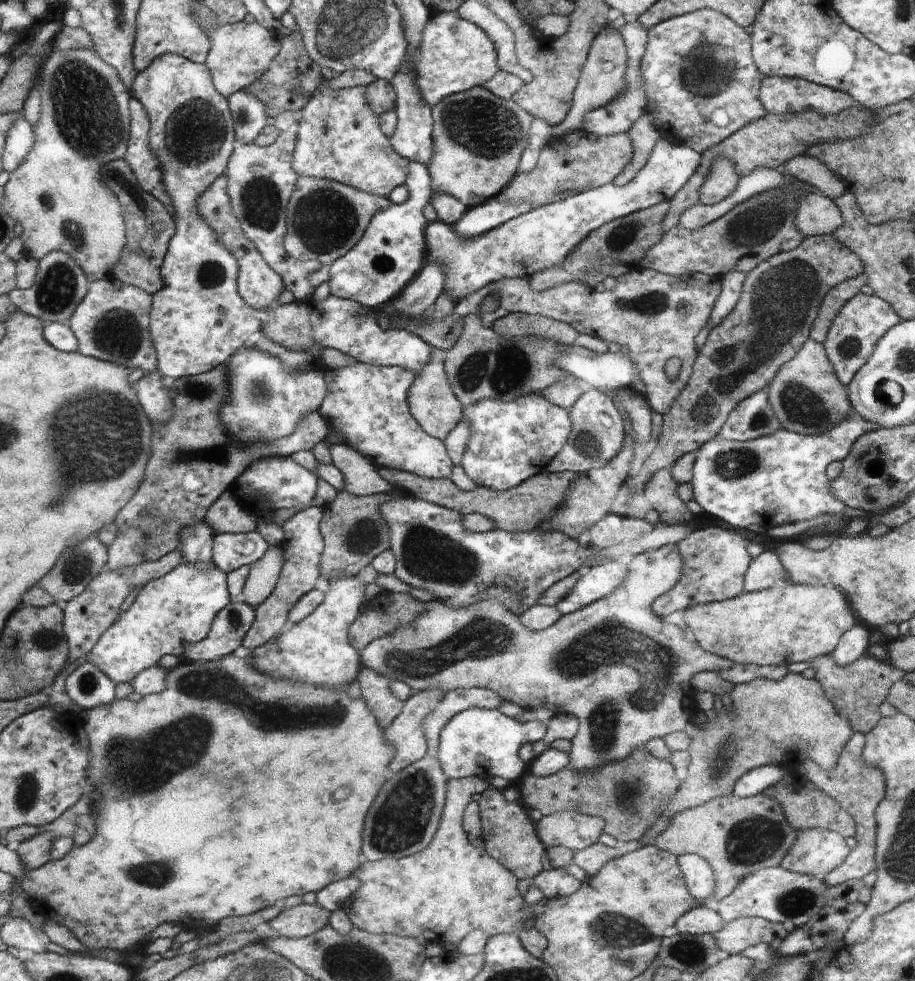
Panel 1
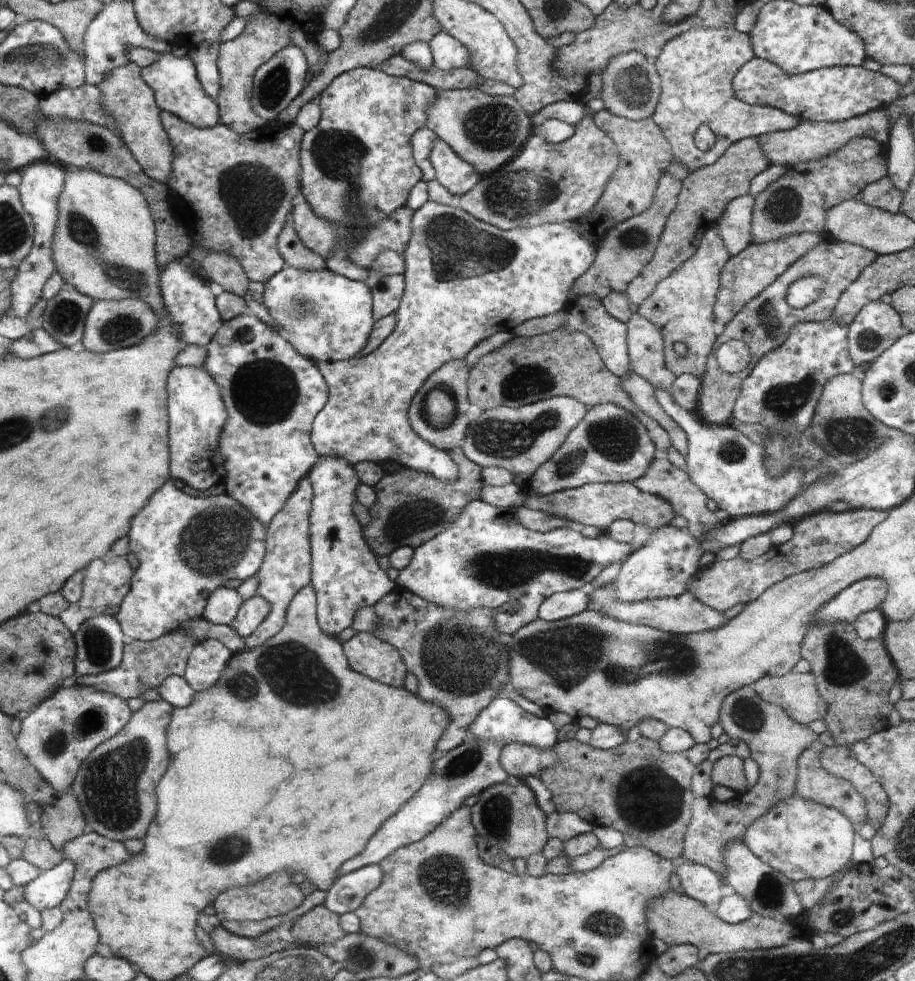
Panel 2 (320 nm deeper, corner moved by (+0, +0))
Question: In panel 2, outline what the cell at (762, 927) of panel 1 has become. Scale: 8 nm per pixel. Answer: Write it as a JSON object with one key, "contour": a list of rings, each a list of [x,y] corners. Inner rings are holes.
{"contour":[[[668,889],[667,893],[651,898],[647,902],[647,930],[663,940],[669,947],[672,945],[689,944],[698,950],[708,950],[710,953],[727,953],[736,951],[758,951],[781,947],[792,938],[794,925],[775,918],[752,915],[741,923],[727,923],[718,915],[708,911],[702,903]]]}

